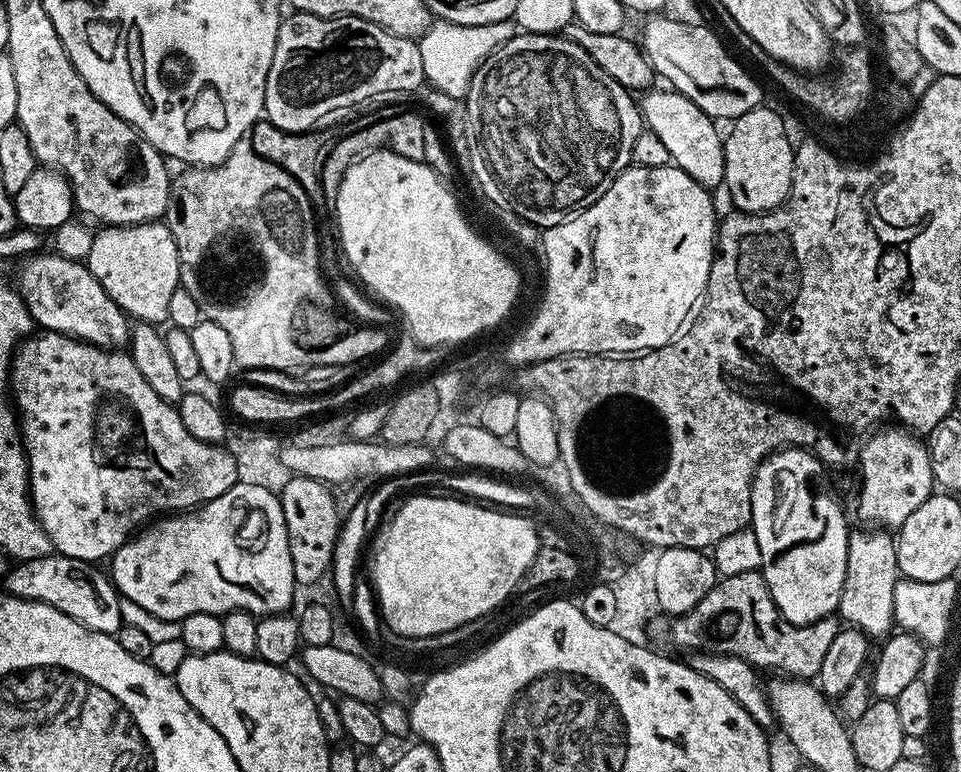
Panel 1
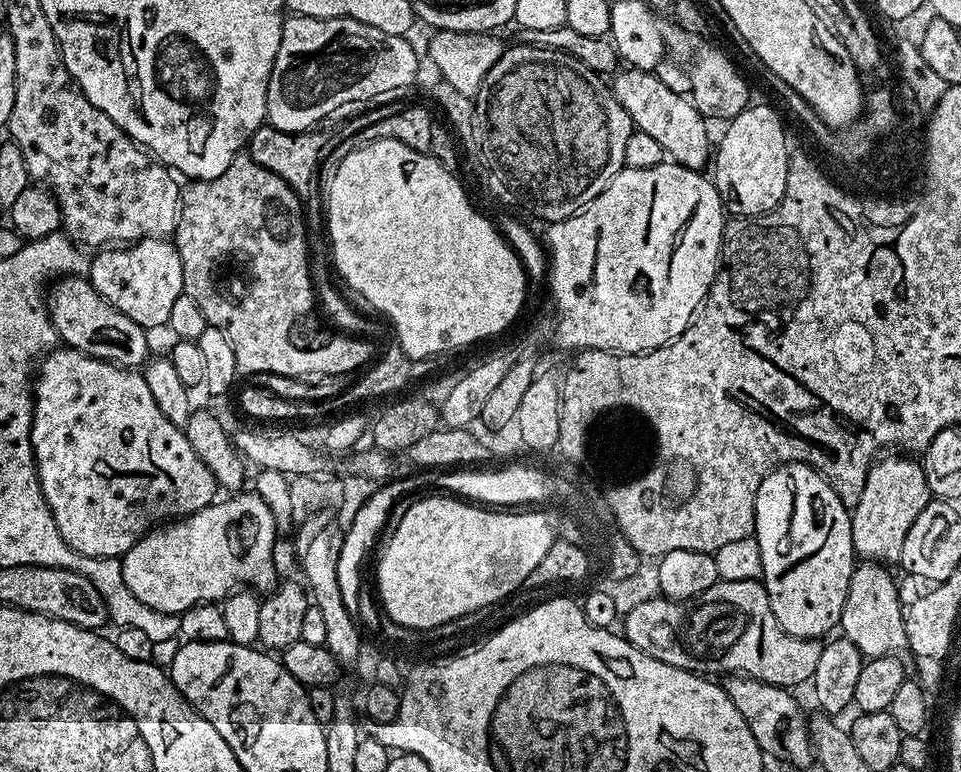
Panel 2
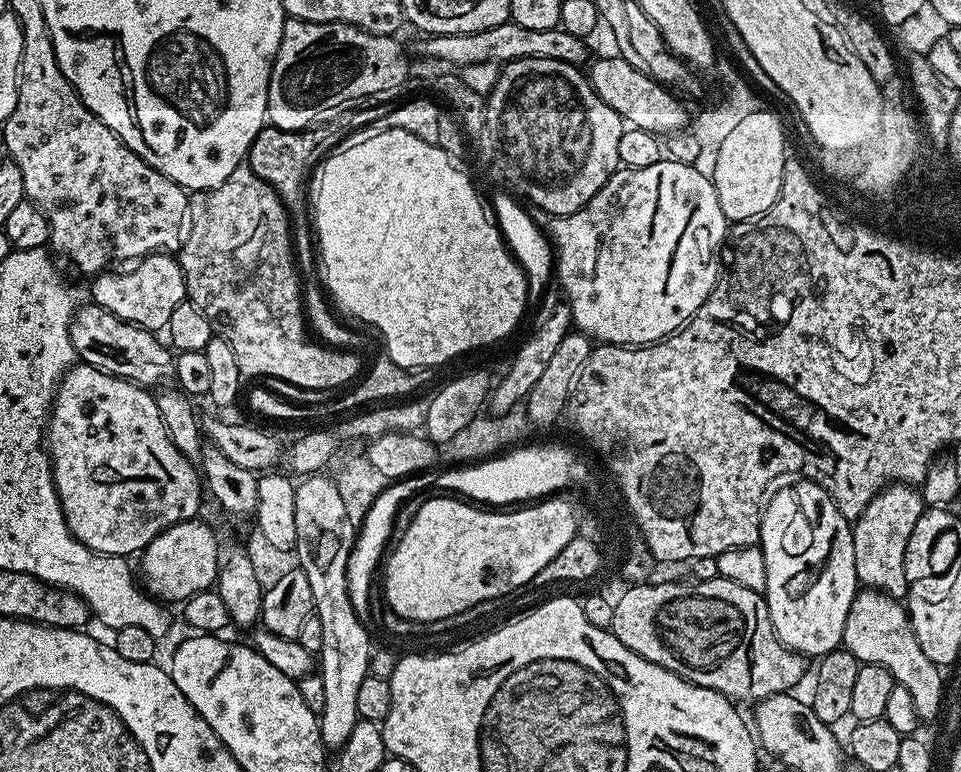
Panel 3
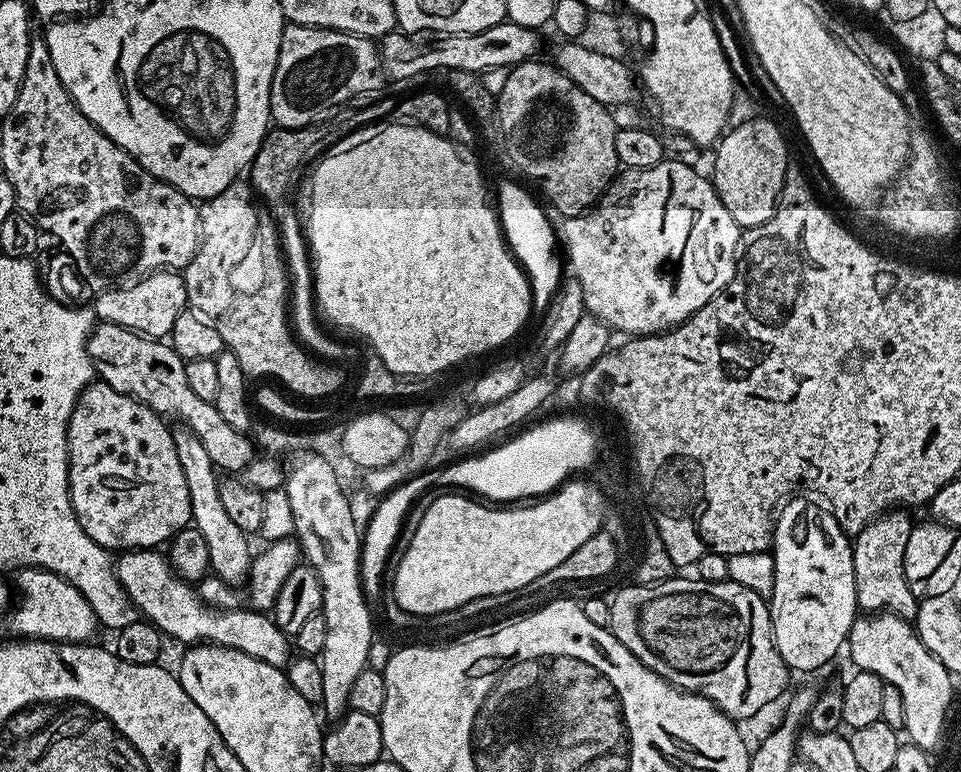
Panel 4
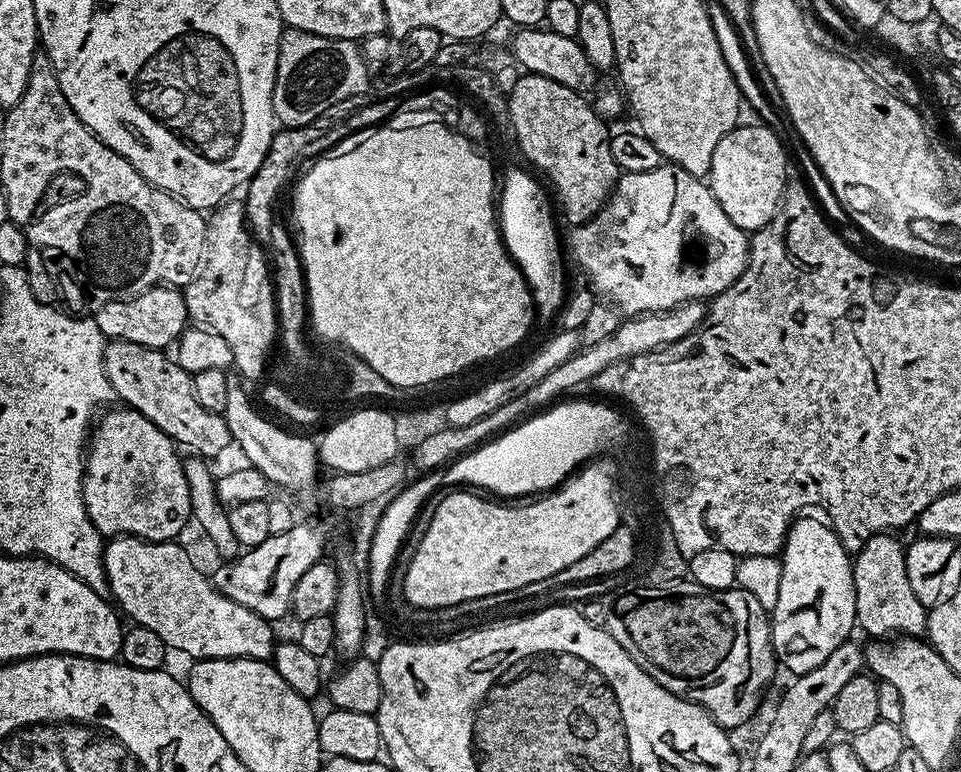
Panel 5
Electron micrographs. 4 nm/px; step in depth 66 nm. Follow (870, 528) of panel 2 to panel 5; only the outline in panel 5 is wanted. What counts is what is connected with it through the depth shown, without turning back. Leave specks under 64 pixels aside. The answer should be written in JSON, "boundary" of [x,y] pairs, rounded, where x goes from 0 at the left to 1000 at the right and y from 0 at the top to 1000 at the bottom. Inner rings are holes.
{"boundary":[[[917,692],[905,697],[890,716],[887,732],[889,764],[891,766],[891,807],[903,826],[957,826],[966,812],[964,785],[955,775],[955,769],[947,759],[947,749],[943,749],[942,706],[931,699],[931,693]]]}

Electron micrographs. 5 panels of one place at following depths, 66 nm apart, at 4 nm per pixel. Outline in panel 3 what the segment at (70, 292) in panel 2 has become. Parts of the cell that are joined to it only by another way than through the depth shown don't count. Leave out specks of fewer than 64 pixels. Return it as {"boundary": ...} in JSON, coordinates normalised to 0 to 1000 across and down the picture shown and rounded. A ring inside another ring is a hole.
{"boundary":[[[95,391],[84,392],[80,398],[73,422],[75,447],[80,462],[86,470],[147,500],[159,500],[158,497],[166,496],[170,499],[178,494],[183,484],[180,457],[174,449],[171,452],[158,435],[161,434],[155,426],[131,417],[114,407],[114,402]]]}

